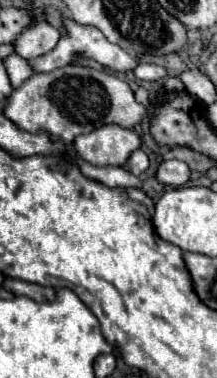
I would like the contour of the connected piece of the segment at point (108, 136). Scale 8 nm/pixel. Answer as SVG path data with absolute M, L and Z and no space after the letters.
M103 125L89 135L79 135L73 141L77 153L91 165L123 165L129 153L141 145L135 131L119 125Z

